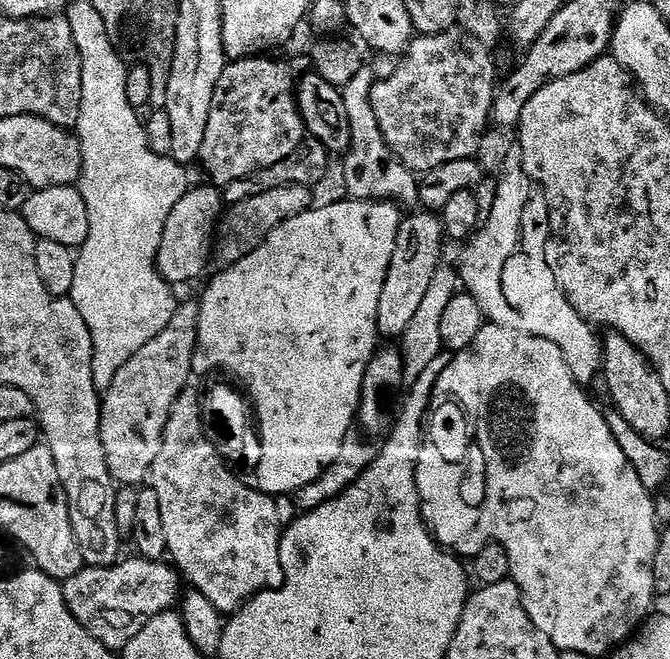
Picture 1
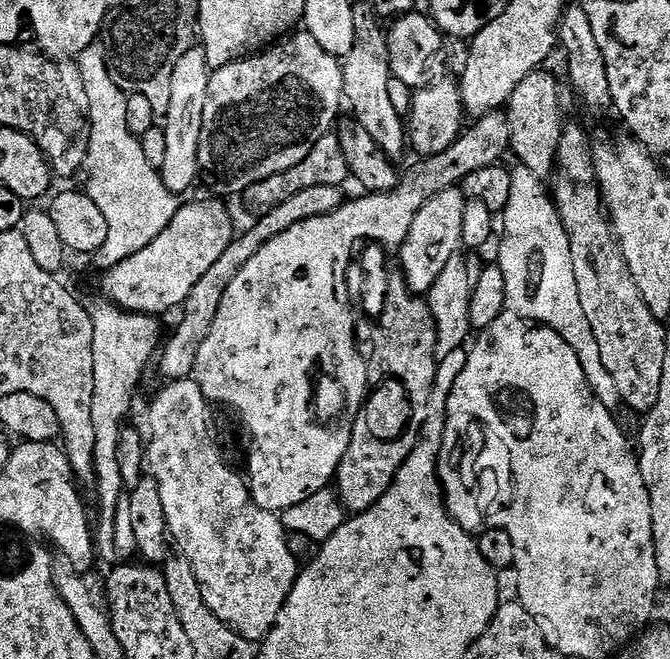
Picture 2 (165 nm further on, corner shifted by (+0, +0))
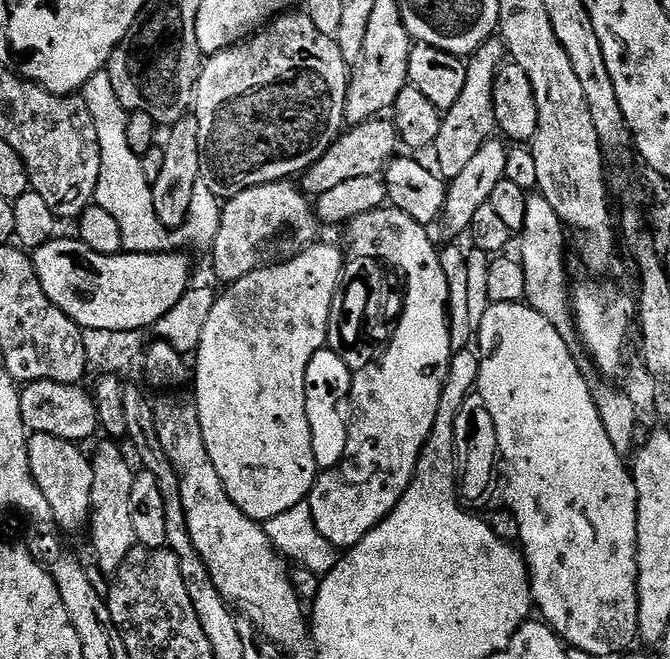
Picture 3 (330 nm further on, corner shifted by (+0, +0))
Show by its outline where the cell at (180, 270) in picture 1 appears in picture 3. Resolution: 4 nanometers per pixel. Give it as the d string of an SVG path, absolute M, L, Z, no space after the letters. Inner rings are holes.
M53 238L31 253L32 265L46 290L46 298L69 316L81 329L93 327L99 330L138 331L155 326L176 303L181 300L190 287L188 281L188 260L180 252L129 252L107 256L96 253L90 245L79 238L60 240Z

